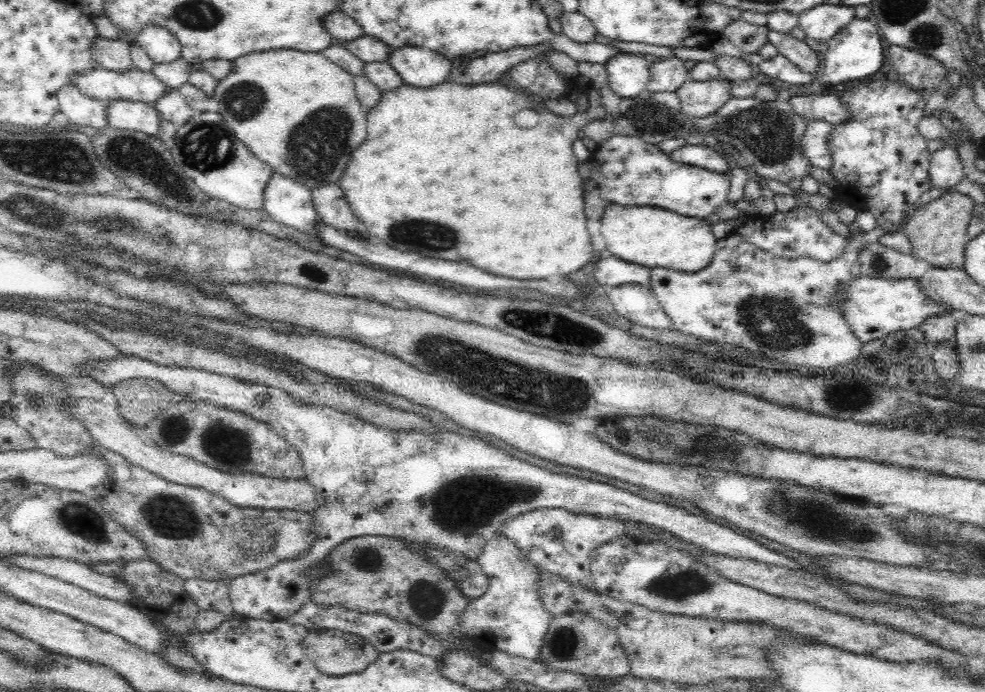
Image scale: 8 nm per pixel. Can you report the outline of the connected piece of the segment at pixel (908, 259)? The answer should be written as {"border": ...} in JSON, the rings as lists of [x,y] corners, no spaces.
{"border":[[[868,244],[860,250],[860,272],[870,278],[884,280],[906,280],[910,278],[916,260],[910,254],[896,252],[894,248]]]}

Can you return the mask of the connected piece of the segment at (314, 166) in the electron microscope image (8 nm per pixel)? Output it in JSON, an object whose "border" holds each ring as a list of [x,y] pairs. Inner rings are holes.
{"border":[[[268,50],[236,58],[232,72],[216,84],[214,100],[218,102],[216,112],[222,114],[224,122],[252,154],[266,162],[274,172],[298,180],[310,190],[340,182],[350,154],[366,138],[368,114],[362,114],[360,110],[354,76],[342,66],[330,62],[322,52]]]}

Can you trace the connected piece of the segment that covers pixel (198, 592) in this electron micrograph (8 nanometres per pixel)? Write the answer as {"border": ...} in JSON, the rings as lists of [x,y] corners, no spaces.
{"border":[[[186,580],[186,594],[200,606],[200,610],[216,610],[234,618],[234,606],[230,600],[230,584],[226,580],[206,582],[206,580]]]}

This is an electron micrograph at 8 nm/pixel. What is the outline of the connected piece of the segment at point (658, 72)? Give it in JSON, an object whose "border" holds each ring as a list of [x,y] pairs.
{"border":[[[672,56],[652,64],[650,72],[652,76],[646,92],[676,92],[690,78],[690,70],[686,70],[684,62]]]}

